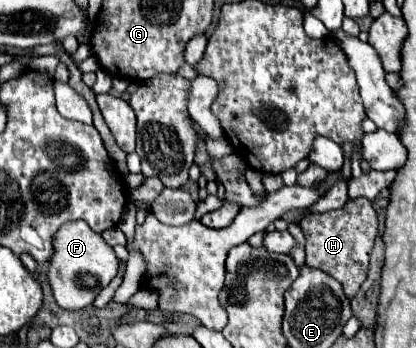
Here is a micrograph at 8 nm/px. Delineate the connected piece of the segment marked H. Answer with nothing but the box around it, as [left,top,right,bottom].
[299,197,377,299]

